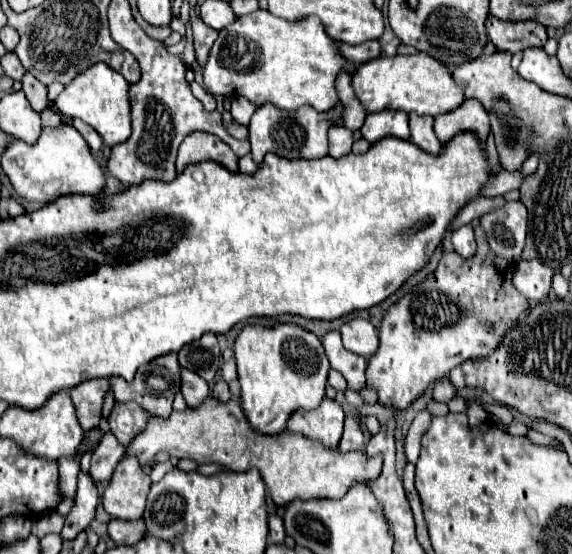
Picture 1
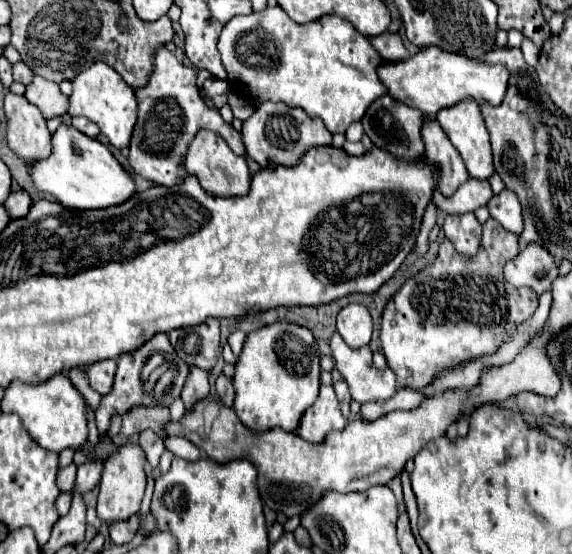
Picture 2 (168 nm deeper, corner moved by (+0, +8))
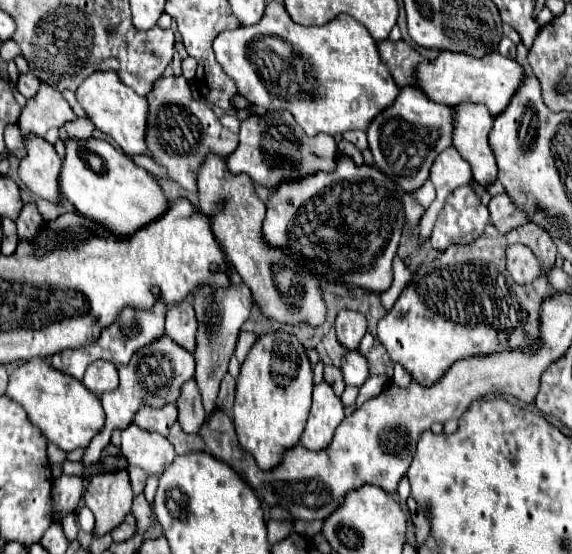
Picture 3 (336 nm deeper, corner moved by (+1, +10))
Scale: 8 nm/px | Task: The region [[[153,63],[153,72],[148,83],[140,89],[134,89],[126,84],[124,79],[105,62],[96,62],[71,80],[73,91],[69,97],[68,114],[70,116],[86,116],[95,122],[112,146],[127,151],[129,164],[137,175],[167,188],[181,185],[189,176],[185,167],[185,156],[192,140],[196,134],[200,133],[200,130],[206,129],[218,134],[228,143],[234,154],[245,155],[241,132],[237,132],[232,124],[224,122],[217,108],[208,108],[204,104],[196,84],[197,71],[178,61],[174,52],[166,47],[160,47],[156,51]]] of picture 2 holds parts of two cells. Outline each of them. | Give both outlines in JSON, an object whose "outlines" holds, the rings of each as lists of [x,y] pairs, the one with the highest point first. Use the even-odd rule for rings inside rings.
{"outlines":[[[[160,47],[154,55],[154,66],[148,83],[135,89],[138,119],[134,127],[127,158],[133,171],[148,181],[167,188],[184,183],[189,174],[185,167],[188,147],[200,130],[209,130],[221,136],[234,154],[245,155],[241,132],[222,120],[217,108],[208,108],[200,97],[196,84],[197,71],[178,61],[174,52]]],[[[99,61],[80,72],[71,83],[73,91],[69,97],[68,114],[86,116],[98,125],[100,132],[108,138],[112,146],[127,151],[138,119],[135,89],[126,84],[113,68]]]]}

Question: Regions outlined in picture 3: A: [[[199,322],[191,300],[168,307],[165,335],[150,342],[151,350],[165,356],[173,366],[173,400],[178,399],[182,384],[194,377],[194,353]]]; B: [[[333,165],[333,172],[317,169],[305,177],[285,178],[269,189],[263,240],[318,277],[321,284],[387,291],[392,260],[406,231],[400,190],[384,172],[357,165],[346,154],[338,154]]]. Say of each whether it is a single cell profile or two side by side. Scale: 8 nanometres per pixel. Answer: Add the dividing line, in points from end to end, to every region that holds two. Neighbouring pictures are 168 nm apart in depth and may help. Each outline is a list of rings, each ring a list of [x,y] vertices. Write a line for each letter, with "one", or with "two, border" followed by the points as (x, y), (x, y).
A: two, border (165, 335), (179, 344), (193, 355)
B: one

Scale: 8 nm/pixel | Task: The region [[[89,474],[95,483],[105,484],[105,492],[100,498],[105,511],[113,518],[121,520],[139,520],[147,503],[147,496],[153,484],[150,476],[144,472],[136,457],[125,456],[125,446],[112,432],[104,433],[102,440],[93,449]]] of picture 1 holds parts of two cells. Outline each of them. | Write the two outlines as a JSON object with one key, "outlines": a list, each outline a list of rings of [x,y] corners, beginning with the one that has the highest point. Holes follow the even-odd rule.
{"outlines":[[[[112,432],[104,433],[102,440],[93,449],[89,474],[95,483],[106,483],[112,478],[116,466],[125,457],[125,446]]],[[[125,456],[105,484],[100,498],[105,511],[113,518],[139,520],[147,503],[147,496],[153,484],[151,478],[139,464],[136,457]]]]}

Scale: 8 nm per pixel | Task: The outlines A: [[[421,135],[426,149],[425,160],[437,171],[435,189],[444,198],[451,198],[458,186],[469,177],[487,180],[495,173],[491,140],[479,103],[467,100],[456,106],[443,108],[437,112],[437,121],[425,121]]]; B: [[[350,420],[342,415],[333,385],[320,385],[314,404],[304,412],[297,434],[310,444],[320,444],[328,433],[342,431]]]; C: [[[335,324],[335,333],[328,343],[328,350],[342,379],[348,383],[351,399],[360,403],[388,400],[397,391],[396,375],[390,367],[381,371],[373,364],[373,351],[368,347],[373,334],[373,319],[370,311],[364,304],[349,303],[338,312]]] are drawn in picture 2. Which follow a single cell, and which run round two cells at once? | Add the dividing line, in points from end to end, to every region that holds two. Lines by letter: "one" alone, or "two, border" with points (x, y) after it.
A: two, border (437, 121), (453, 147), (459, 153), (469, 176)
B: one
C: two, border (335, 331), (353, 348), (367, 345)

